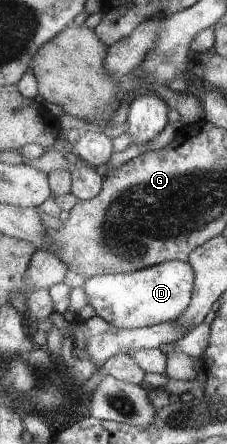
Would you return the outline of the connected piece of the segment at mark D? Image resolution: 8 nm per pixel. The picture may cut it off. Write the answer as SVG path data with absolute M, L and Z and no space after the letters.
M167 261L128 275L95 275L87 279L83 288L97 315L121 329L140 329L180 320L190 308L195 281L196 274L190 262Z

